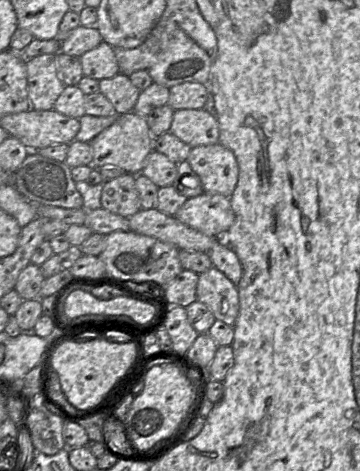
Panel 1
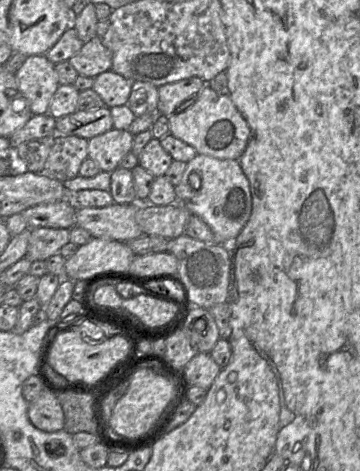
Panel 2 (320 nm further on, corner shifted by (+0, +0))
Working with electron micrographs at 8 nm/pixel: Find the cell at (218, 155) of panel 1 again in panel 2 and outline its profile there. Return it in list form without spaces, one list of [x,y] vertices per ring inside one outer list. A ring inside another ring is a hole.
[[[197,154],[187,162],[185,171],[178,185],[175,186],[176,201],[192,215],[201,218],[213,231],[216,243],[230,245],[239,235],[252,212],[250,183],[244,174],[239,160],[218,159],[204,154]],[[192,172],[201,175],[201,187],[198,190],[188,183]]]

